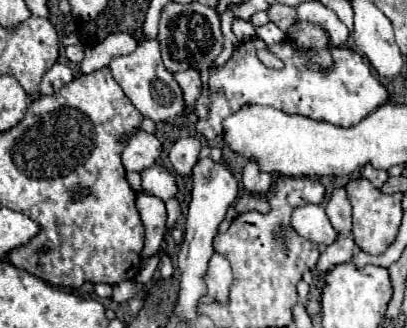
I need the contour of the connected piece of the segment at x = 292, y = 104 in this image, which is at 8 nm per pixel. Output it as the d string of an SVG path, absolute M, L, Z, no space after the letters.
M257 37L241 43L223 67L203 77L203 83L211 89L211 113L205 121L197 121L197 131L207 139L223 135L223 119L237 113L243 105L271 105L283 113L305 115L337 127L353 127L389 101L387 87L379 81L379 77L375 77L371 67L353 49L331 47L329 51L333 63L331 67L321 67L309 61L309 53L299 51L289 41L289 49L283 51L285 67L269 69L255 55L259 47L265 45Z

